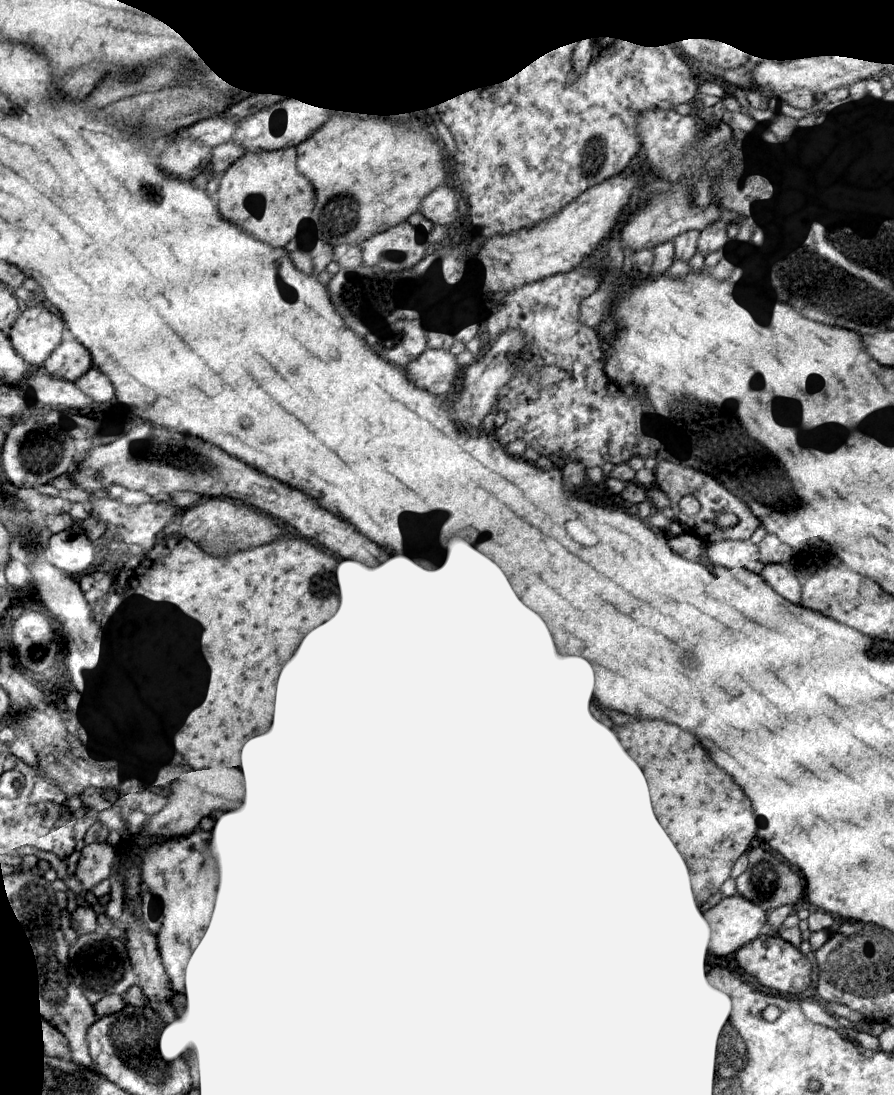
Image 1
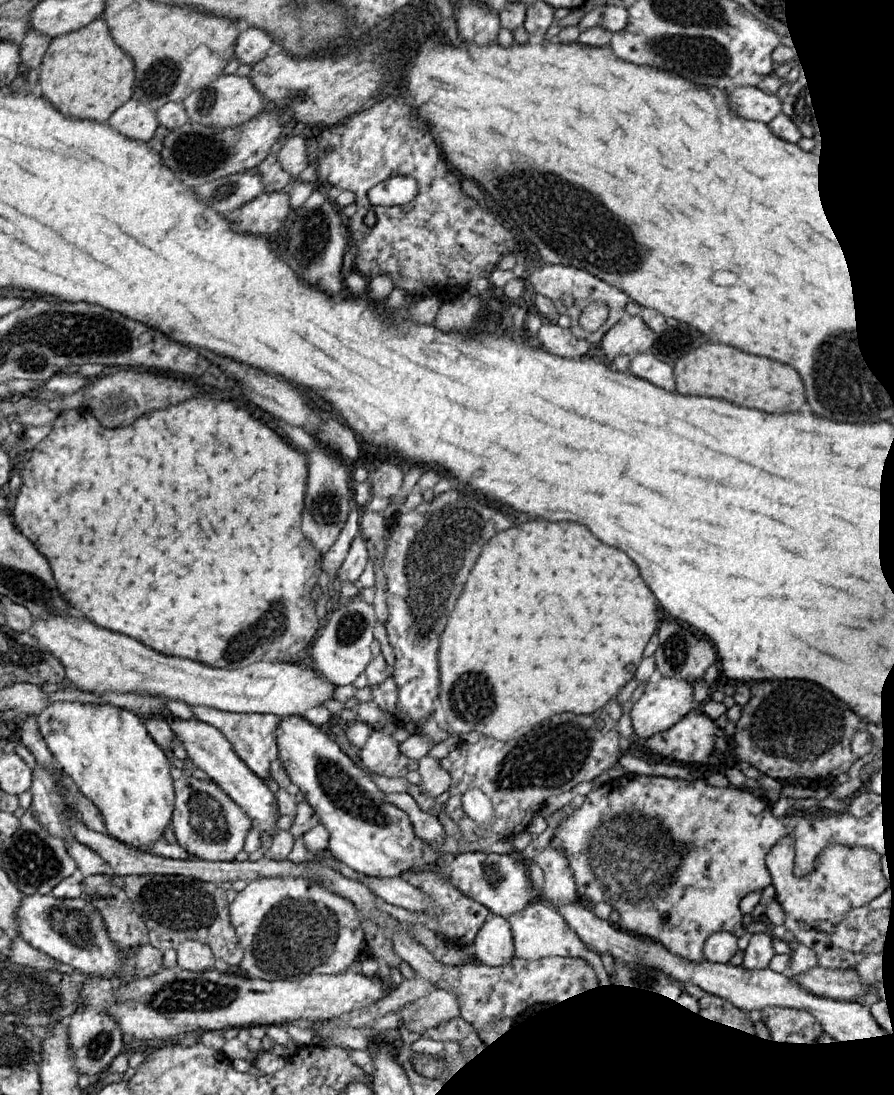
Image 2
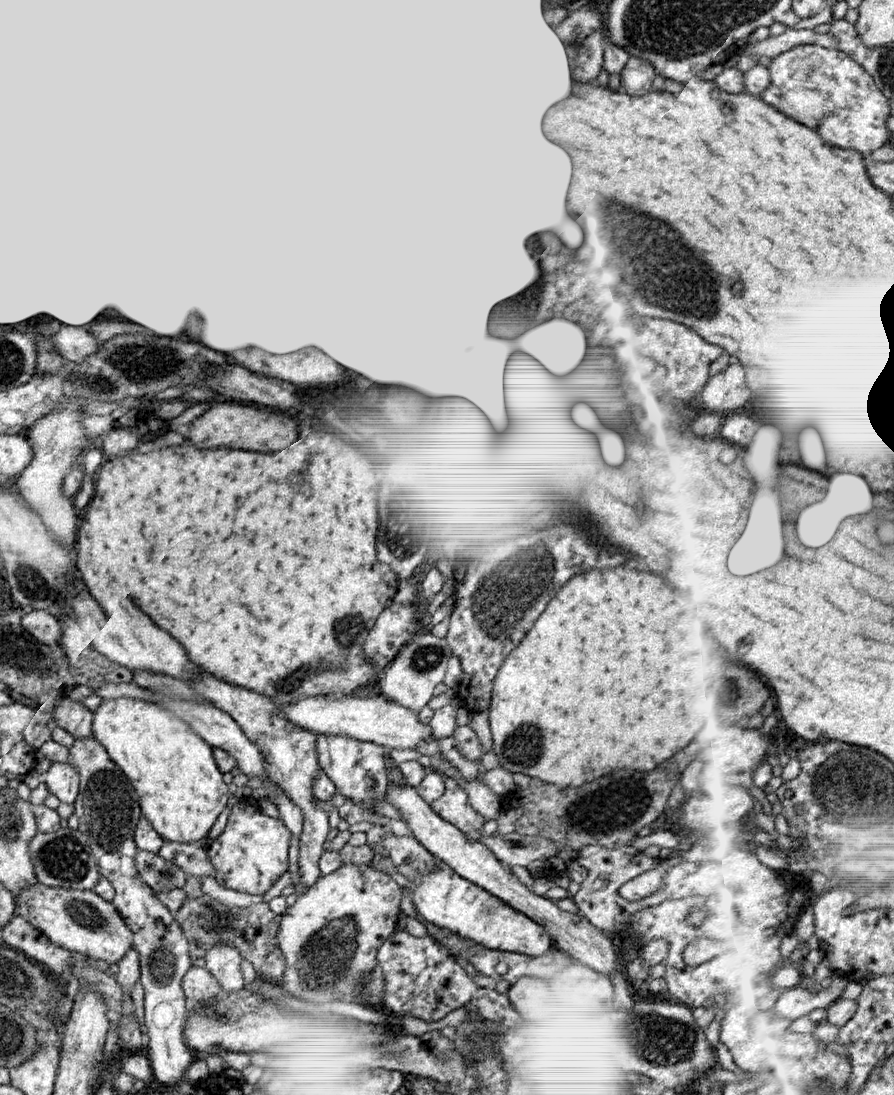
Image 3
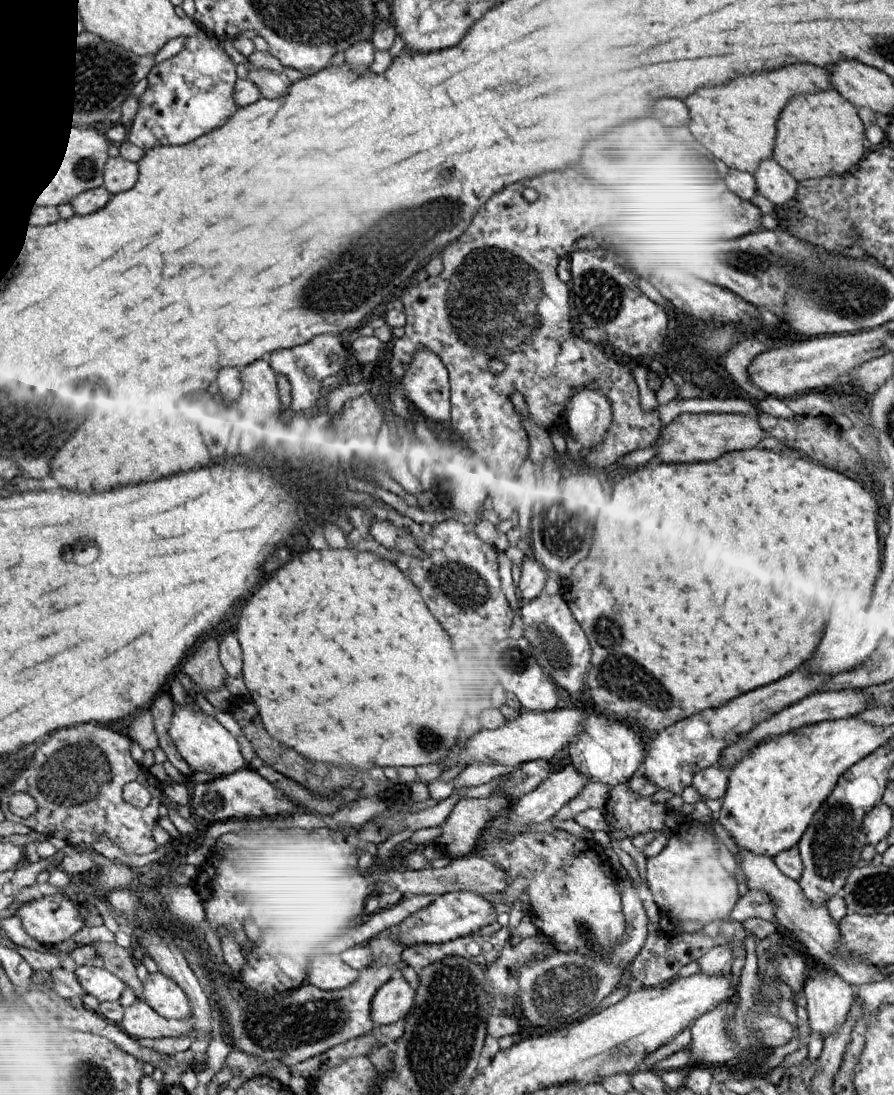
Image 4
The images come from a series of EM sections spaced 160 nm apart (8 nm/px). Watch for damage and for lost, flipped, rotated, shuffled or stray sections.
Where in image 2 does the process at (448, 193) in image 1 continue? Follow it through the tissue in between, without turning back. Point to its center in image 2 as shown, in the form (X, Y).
(253, 46)

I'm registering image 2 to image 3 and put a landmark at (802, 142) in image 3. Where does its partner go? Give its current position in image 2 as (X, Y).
(683, 78)

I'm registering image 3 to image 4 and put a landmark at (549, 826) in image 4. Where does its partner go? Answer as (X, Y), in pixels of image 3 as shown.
(392, 817)

